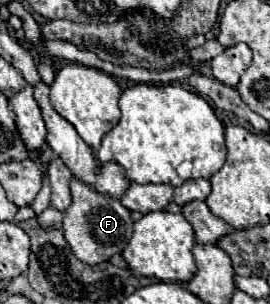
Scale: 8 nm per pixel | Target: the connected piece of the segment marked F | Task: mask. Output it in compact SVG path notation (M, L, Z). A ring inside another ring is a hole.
M77 178L71 180L71 194L73 194L73 204L65 210L63 230L75 256L81 262L93 266L107 262L113 254L121 254L133 236L131 212L119 200L93 192L87 184L83 184Z

